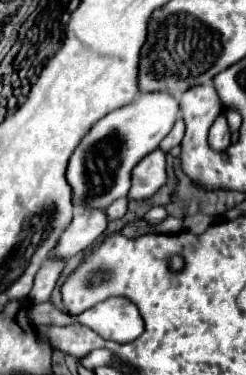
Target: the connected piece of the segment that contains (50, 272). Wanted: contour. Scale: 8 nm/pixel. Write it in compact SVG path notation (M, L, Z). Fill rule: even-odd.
M50 257L50 259L46 261L46 265L44 265L44 267L38 271L38 275L36 275L34 287L32 287L32 291L30 291L30 301L34 301L34 303L48 301L62 269L64 269L64 261Z

